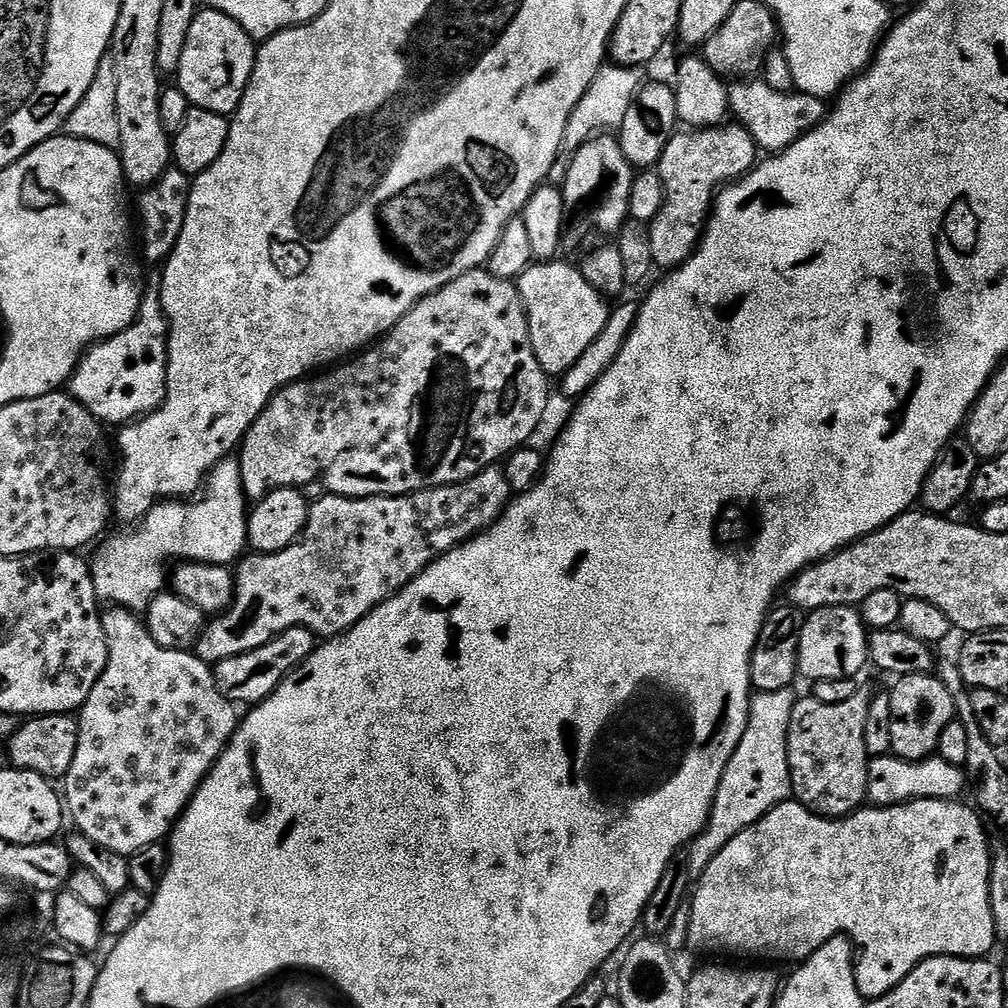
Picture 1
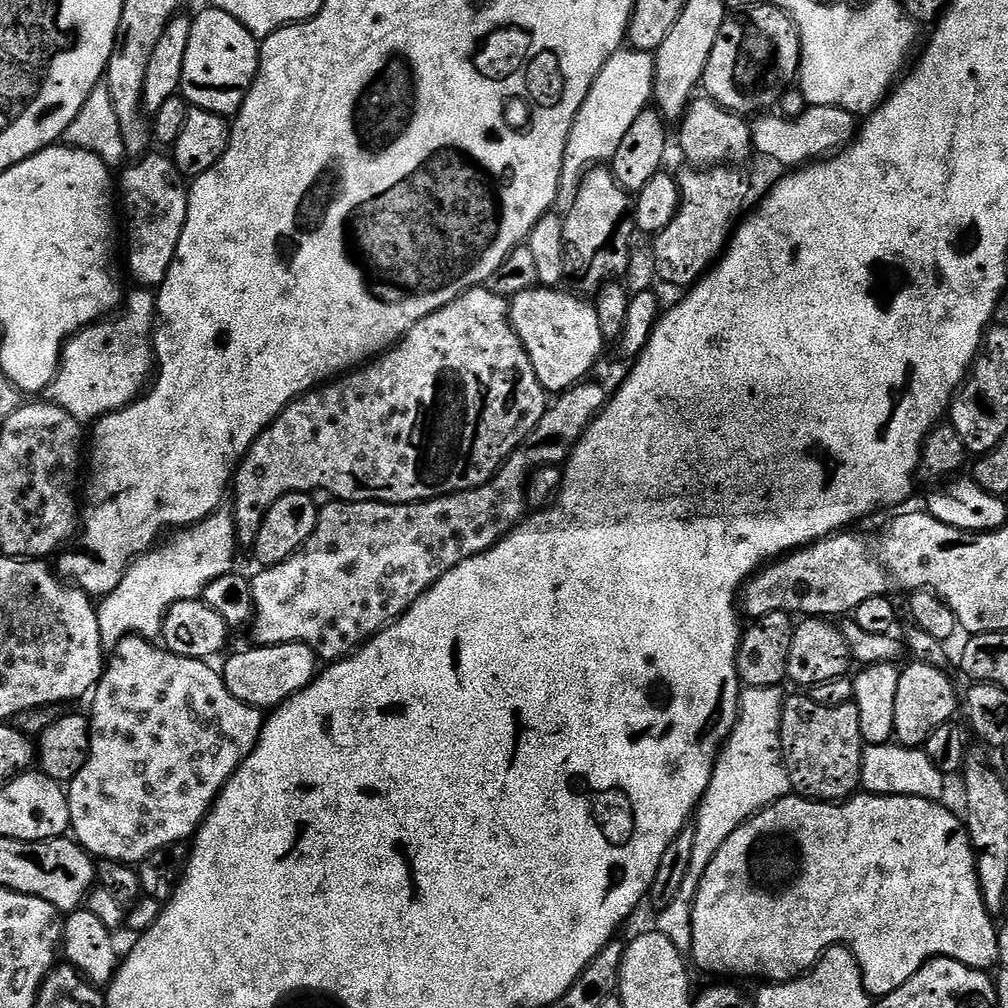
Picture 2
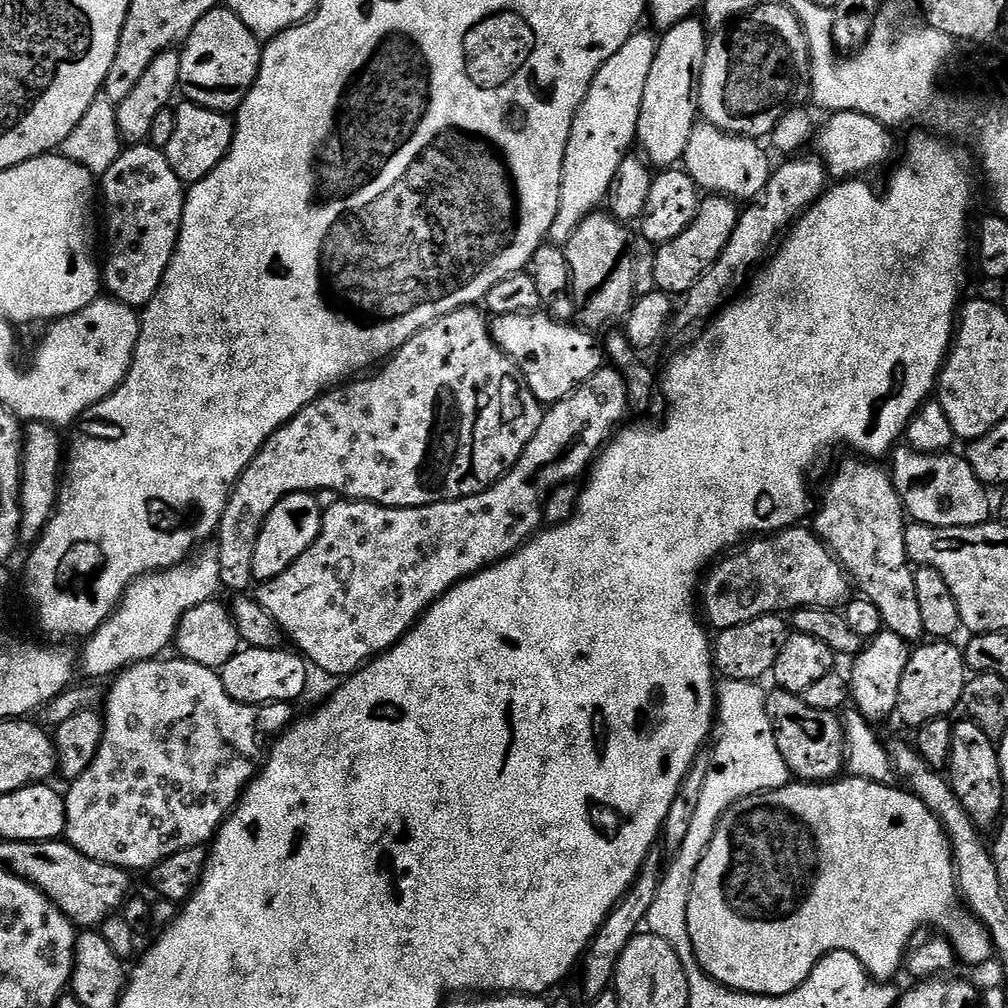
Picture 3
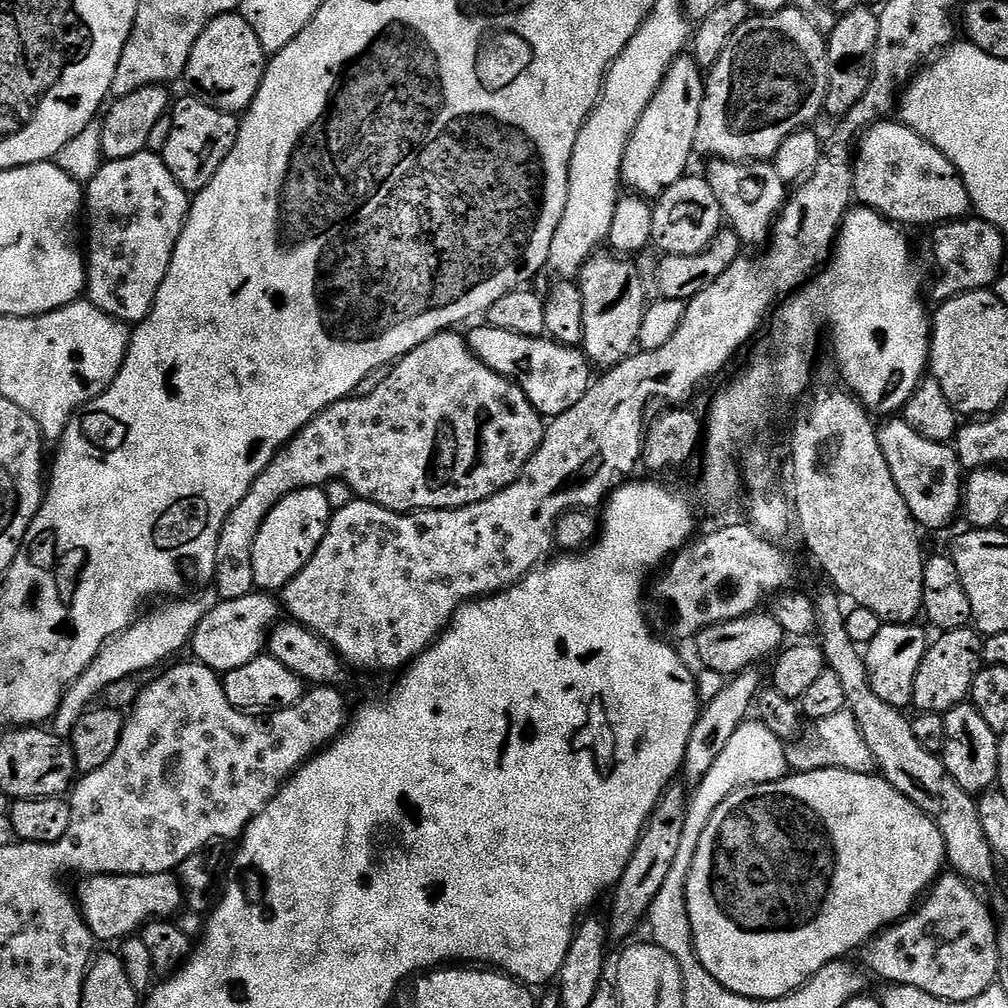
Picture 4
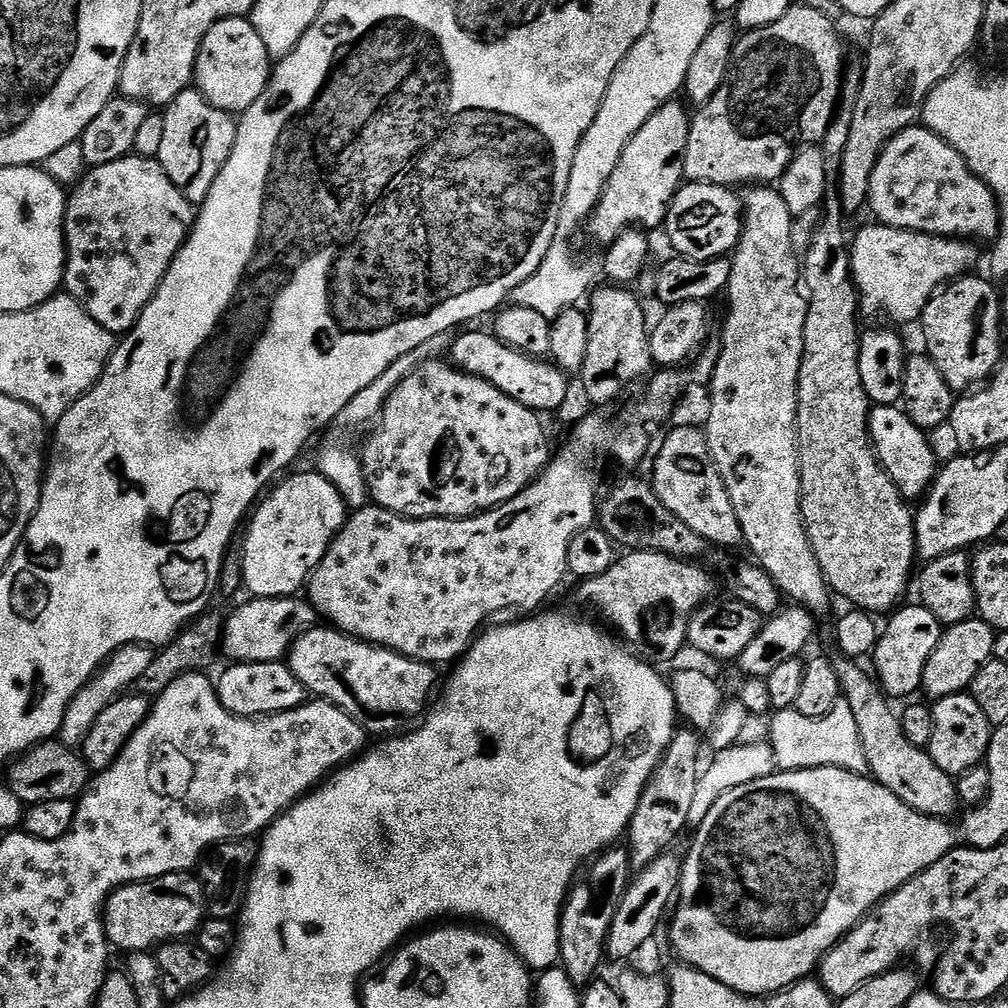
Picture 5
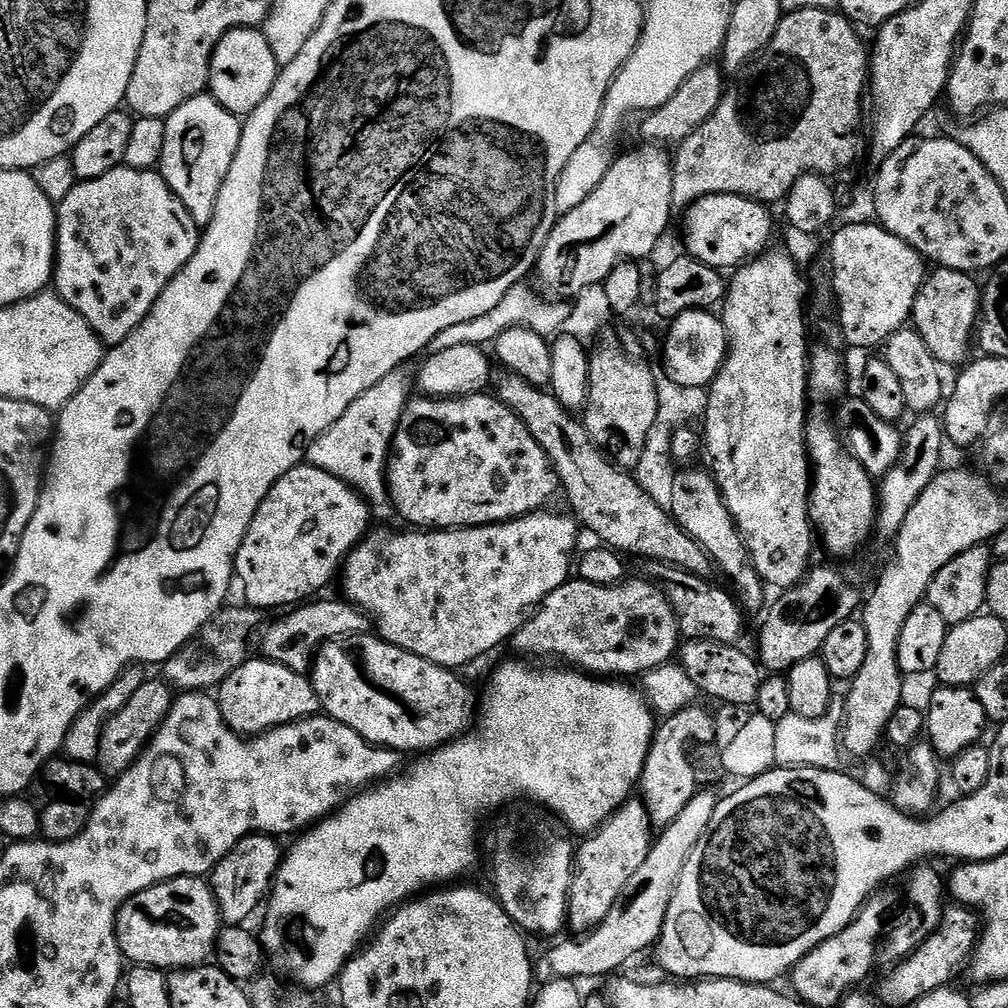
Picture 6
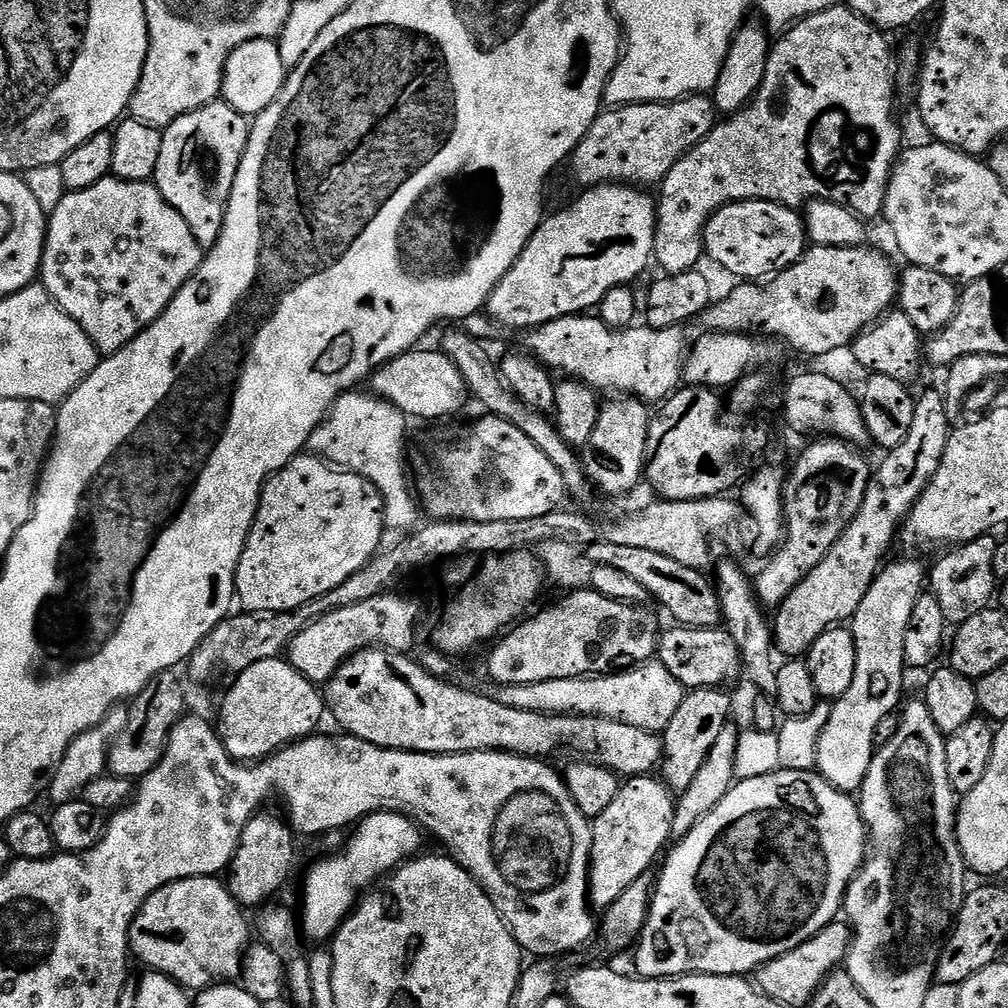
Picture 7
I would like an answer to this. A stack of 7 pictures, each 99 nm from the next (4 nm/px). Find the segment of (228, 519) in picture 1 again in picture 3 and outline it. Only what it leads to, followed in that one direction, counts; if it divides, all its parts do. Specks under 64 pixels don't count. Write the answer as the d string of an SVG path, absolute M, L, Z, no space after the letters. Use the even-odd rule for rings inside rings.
M212 555L195 560L149 572L133 580L108 621L87 637L84 656L82 652L82 668L84 660L84 668L90 675L112 678L132 664L163 657L167 653L164 651L173 647L185 614L207 600L216 600L216 591L222 588L219 559Z

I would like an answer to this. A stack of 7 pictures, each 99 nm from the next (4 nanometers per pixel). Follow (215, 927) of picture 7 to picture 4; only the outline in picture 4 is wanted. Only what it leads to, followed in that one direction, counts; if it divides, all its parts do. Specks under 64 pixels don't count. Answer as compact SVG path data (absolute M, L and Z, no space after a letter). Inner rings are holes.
M172 872L86 876L79 882L80 889L75 889L74 896L78 901L80 915L84 917L86 926L97 941L119 942L139 933L145 924L153 920L167 921L175 917L184 904L184 892L180 889L180 881Z

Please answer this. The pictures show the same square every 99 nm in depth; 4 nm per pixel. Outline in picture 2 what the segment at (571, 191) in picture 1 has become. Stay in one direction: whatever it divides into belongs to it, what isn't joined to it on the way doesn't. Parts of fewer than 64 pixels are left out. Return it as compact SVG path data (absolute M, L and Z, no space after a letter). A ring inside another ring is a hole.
M593 166L580 178L578 190L571 197L572 209L568 216L563 217L564 222L564 275L567 283L581 297L592 298L600 288L609 281L623 277L628 269L628 253L634 231L634 200L614 178L611 167Z

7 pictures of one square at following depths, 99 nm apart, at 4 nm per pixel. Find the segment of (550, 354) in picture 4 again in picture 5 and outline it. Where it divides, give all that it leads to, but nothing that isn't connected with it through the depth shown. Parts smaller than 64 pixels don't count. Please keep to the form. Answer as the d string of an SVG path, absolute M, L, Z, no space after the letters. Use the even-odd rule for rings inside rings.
M491 331L463 332L453 339L450 349L451 363L461 372L469 372L471 376L488 380L498 390L502 390L502 394L514 398L514 402L531 408L537 414L552 412L567 402L569 377L555 364L544 358L515 352L493 336Z

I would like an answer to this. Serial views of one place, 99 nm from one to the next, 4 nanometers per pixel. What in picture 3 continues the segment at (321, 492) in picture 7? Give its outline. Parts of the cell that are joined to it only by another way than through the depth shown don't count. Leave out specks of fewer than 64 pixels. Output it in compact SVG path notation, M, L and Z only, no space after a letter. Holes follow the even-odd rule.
M295 492L282 498L282 502L278 502L274 510L270 510L266 522L261 526L260 533L255 538L253 577L260 582L278 578L294 561L302 558L302 554L310 550L310 546L314 546L323 526L324 513L316 503L313 493Z

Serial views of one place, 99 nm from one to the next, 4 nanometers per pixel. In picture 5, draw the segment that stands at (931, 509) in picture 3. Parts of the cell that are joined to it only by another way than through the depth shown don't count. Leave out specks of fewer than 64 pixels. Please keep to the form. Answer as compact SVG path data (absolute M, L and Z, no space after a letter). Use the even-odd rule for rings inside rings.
M882 404L871 409L868 432L875 454L894 486L908 502L919 501L936 478L936 452L927 440L925 429L913 424L903 407Z

